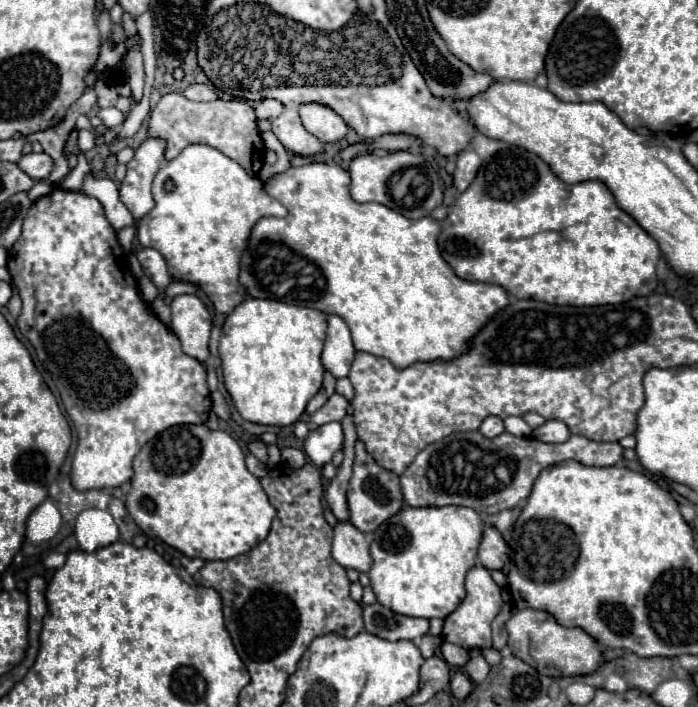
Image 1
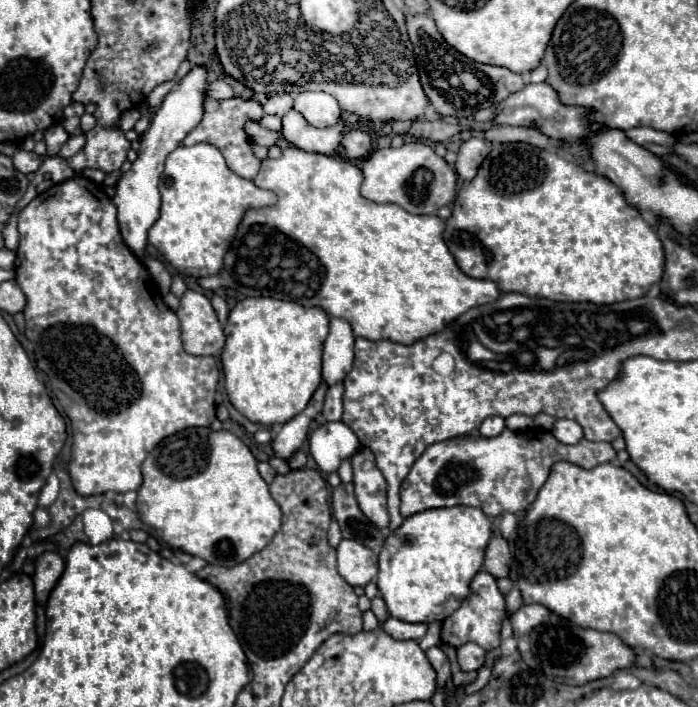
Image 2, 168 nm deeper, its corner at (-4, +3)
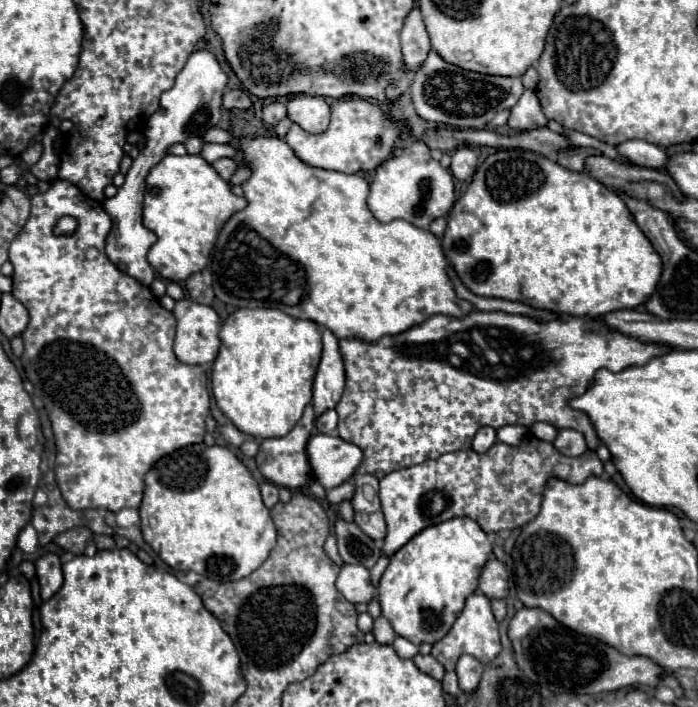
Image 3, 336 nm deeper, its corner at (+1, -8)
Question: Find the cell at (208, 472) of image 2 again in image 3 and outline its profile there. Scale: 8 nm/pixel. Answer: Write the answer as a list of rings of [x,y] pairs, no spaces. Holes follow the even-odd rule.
[[[187,445],[159,459],[145,475],[145,491],[139,507],[143,539],[177,571],[195,571],[215,581],[237,581],[253,573],[275,547],[277,531],[269,509],[259,495],[259,483],[233,451],[221,445]]]

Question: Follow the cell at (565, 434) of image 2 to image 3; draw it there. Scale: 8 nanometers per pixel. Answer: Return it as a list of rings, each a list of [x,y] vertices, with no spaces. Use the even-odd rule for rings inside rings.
[[[561,429],[553,441],[553,445],[563,453],[563,455],[569,455],[569,457],[577,457],[581,455],[587,445],[585,445],[585,437],[575,431],[575,429]]]

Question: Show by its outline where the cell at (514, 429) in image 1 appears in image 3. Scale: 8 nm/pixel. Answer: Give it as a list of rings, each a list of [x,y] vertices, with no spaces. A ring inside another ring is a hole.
[[[505,425],[505,427],[497,429],[497,439],[501,443],[509,443],[509,445],[517,445],[525,435],[527,435],[527,429],[521,425]]]

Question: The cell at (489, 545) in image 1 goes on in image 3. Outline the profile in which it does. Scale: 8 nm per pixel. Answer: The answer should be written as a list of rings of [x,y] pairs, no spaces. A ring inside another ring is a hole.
[[[489,559],[479,577],[479,589],[489,599],[507,597],[507,569],[499,559]]]

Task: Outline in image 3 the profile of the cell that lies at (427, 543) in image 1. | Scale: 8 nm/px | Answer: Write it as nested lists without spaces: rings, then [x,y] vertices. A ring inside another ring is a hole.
[[[455,517],[417,533],[391,555],[377,587],[381,613],[393,631],[415,645],[433,645],[443,639],[463,611],[465,599],[477,589],[479,573],[491,557],[491,551],[489,537],[469,517]]]

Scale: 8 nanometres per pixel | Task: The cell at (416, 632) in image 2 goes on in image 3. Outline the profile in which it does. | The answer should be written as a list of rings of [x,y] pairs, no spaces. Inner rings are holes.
[[[395,637],[393,649],[397,651],[399,657],[407,657],[407,659],[411,659],[411,657],[415,657],[419,653],[419,647],[413,645],[413,643],[409,643],[405,637]]]

